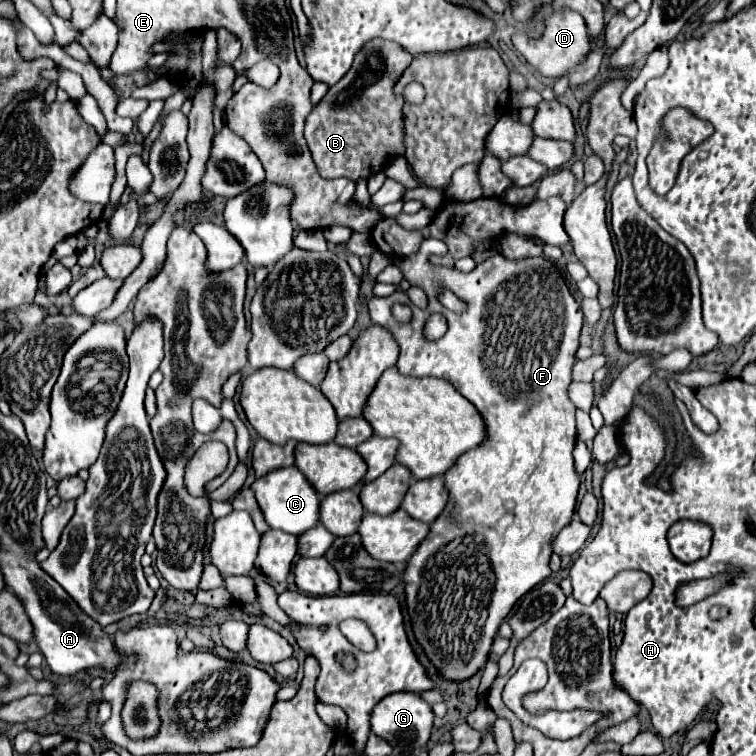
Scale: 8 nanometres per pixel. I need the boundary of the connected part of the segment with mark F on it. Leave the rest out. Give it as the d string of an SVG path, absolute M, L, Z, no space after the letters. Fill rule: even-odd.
M494 254L472 272L460 272L456 268L432 268L430 272L428 268L430 266L424 270L424 292L428 296L426 310L414 306L402 290L396 290L386 298L370 298L368 310L372 322L386 326L394 334L400 346L396 366L402 374L438 376L448 380L474 404L486 426L486 440L464 452L444 474L448 506L432 522L426 540L420 542L404 570L406 610L416 642L440 676L450 682L464 682L484 668L494 636L512 606L552 574L548 566L552 540L570 524L574 514L580 478L572 458L576 422L574 406L568 398L568 384L578 350L582 310L570 294L562 272L548 258L510 260L502 254ZM436 282L448 286L464 300L466 312L456 314L440 306L436 302ZM394 302L412 308L414 316L410 324L398 324L392 318L390 308ZM436 310L446 316L448 332L438 342L428 342L422 336L422 328L426 316Z

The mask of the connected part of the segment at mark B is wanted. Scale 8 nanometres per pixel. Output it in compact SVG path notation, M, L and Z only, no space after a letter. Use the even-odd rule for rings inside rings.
M382 38L368 40L362 46L362 50L356 54L352 68L346 72L346 76L338 84L330 86L328 94L320 100L318 106L314 106L314 110L306 118L304 138L322 178L334 180L344 176L356 182L358 178L368 178L370 174L384 170L384 166L388 166L390 160L404 156L404 130L402 112L400 112L402 104L400 100L396 100L392 86L398 82L398 78L410 66L412 60L414 56L408 54L404 48L400 48L396 42Z

